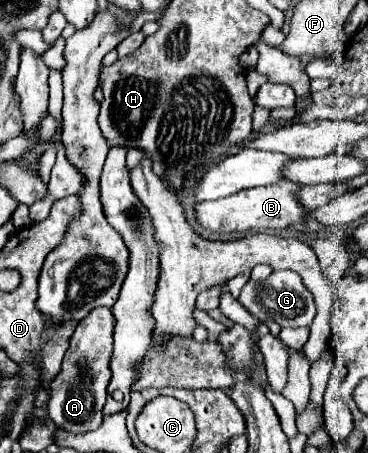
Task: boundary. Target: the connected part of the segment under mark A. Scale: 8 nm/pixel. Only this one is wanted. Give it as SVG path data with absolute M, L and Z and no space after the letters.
M108 306L94 308L72 334L70 348L64 356L60 374L50 384L48 416L66 432L82 434L96 430L102 424L102 406L106 400L106 386L110 382L110 358L114 348L114 314Z

